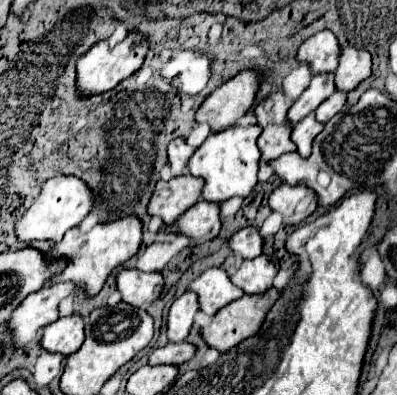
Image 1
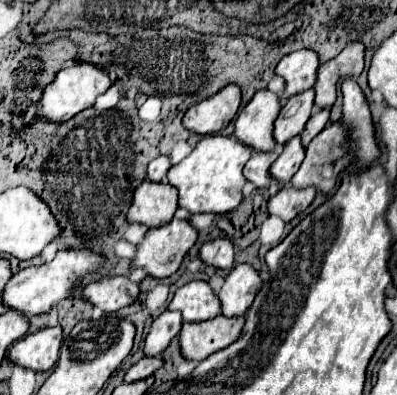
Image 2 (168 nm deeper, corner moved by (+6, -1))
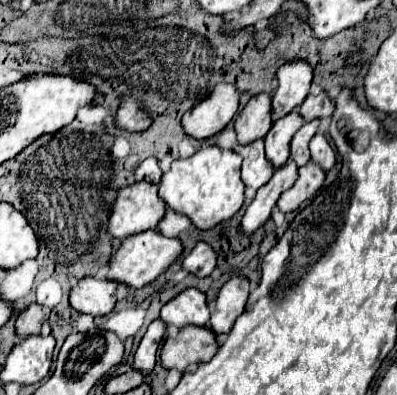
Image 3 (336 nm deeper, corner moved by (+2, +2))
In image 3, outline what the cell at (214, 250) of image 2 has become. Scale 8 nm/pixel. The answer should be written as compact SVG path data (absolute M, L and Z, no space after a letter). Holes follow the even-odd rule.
M198 242L192 248L192 252L182 260L182 268L198 278L208 276L214 270L214 266L216 266L216 252L206 242Z

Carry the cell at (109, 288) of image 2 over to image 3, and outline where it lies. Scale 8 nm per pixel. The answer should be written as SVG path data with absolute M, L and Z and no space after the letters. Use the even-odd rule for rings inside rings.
M82 278L70 290L70 306L82 314L104 316L116 304L116 286L112 280L98 280L98 278Z

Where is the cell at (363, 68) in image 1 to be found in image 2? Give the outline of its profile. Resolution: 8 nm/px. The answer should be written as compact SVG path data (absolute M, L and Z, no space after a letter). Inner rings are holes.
M350 43L340 55L326 61L318 69L318 81L314 85L316 109L330 109L338 95L338 85L348 79L360 75L364 69L364 45L362 43Z

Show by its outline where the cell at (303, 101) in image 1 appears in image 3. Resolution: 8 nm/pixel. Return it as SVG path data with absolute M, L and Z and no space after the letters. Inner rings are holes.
M294 110L292 116L284 116L282 120L278 120L266 134L266 158L274 170L278 170L286 164L288 150L290 150L290 136L294 136L294 132L302 124L304 124L304 120Z

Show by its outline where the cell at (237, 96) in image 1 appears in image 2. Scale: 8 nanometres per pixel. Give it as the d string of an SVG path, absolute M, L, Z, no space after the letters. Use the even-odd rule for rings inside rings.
M226 85L218 93L192 105L184 115L184 127L198 135L210 135L222 131L236 115L240 107L240 87Z

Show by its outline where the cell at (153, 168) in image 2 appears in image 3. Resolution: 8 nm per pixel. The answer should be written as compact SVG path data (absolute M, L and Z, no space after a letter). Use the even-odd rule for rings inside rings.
M146 158L144 162L140 162L140 166L134 172L136 182L150 182L150 184L158 184L158 180L162 178L160 166L156 158Z

